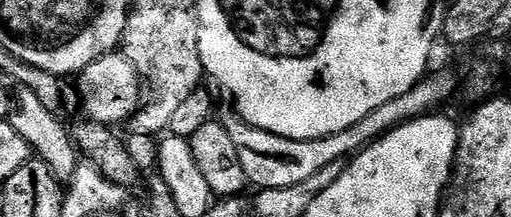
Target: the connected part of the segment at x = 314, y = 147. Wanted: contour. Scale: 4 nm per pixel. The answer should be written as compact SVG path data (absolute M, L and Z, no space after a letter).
M443 69L434 73L426 74L422 80L414 85L405 95L390 100L385 106L379 107L361 119L360 123L347 128L343 132L333 133L321 139L289 139L281 135L273 135L269 131L261 131L257 127L244 121L234 108L228 107L221 113L221 120L225 131L233 139L233 147L237 151L237 160L241 168L245 170L248 182L256 185L256 190L267 188L289 188L296 187L305 179L312 178L317 171L329 167L329 163L346 160L361 150L368 147L372 142L379 140L384 133L415 119L436 112L439 105L447 102L455 93L459 81L456 75Z

